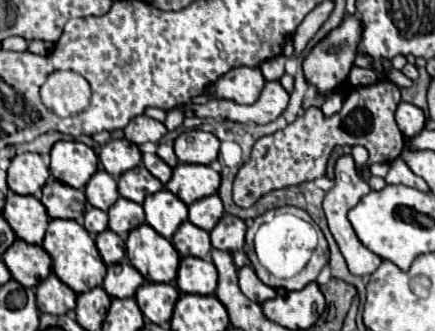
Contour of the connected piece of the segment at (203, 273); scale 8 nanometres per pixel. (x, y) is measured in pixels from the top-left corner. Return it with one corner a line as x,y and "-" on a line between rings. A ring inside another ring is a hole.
183,257
175,283
181,293
213,295
217,289
217,269
211,259

